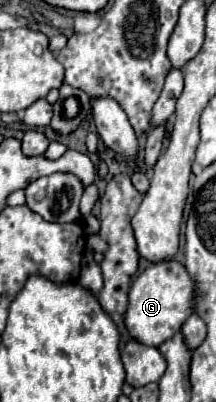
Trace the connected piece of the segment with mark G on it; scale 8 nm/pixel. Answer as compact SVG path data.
M166 260L152 264L134 280L128 292L128 310L124 316L128 334L140 344L160 346L162 342L172 338L172 334L176 334L186 322L186 318L194 312L192 294L194 282L180 262Z

